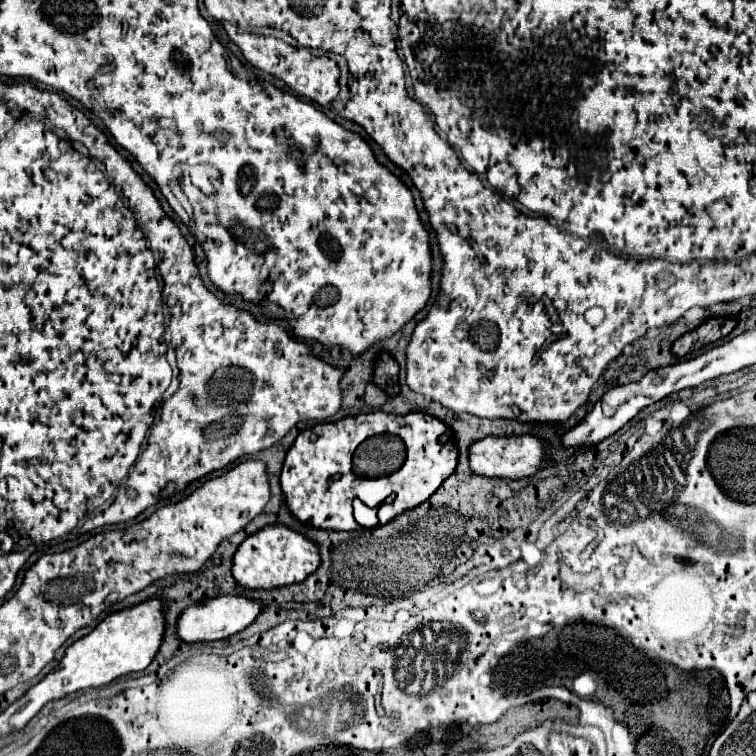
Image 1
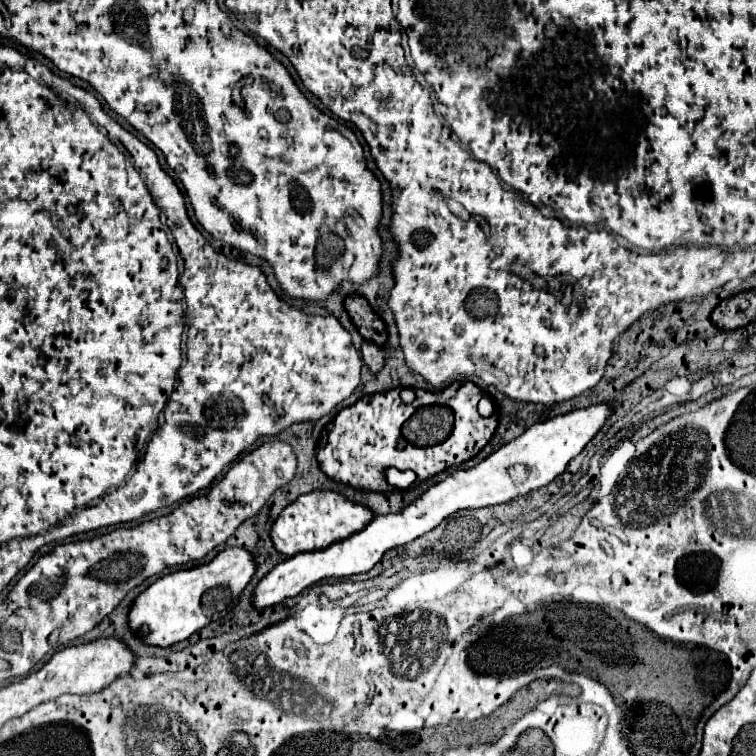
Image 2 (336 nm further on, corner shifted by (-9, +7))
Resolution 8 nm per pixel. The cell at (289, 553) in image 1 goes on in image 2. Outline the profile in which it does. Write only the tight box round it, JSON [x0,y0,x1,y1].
[272,492,372,556]

